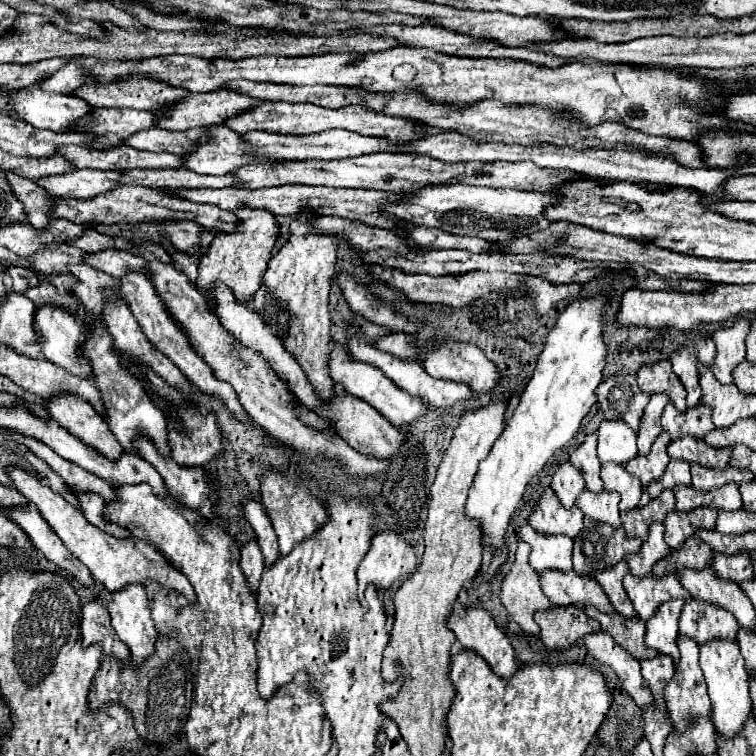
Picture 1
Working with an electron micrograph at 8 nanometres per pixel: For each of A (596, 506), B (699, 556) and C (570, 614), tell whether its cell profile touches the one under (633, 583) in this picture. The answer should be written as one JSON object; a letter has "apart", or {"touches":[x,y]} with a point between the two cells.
{"A":"apart","B":{"touches":[664,574]},"C":"apart"}

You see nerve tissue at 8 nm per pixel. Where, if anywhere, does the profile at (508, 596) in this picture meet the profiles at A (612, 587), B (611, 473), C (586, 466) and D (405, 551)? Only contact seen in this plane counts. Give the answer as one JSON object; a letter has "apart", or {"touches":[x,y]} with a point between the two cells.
{"A":"apart","B":"apart","C":"apart","D":"apart"}

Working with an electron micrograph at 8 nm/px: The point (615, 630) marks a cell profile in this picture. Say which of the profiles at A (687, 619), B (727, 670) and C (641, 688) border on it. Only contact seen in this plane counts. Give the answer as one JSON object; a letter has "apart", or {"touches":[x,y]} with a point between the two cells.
{"A":"apart","B":"apart","C":{"touches":[620,645]}}

